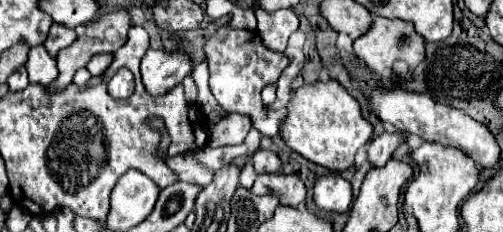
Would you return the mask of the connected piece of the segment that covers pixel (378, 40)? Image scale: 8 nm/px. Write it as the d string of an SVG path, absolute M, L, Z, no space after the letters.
M374 17L372 27L364 35L360 35L360 39L354 41L352 49L354 49L354 55L358 57L358 61L364 63L376 77L380 77L386 83L392 79L392 61L404 59L410 65L410 69L414 71L420 65L420 61L424 59L424 39L420 39L420 35L416 35L412 23L404 23L402 19Z

